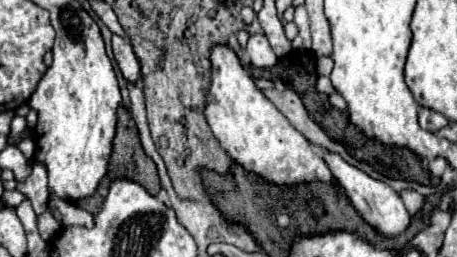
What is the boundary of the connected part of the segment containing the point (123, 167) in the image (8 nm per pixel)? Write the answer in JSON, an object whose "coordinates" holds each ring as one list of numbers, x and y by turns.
{"coordinates":[[124,106,118,108,118,126,116,126,116,138,114,138,114,164,110,164,108,174,102,178,102,182,100,182,100,186,98,186,98,192,94,192,94,194,88,196,88,198,76,200,76,204,78,204,80,208,86,208,90,214,98,212,98,204,102,204,102,196,106,196,106,188,108,188,110,180,112,180,112,178,122,178,122,176,126,176,126,178,130,178,130,180,142,184,142,186,144,186,150,194,154,194,154,196,156,196,158,190,160,190,160,180,158,180,156,164,154,164,152,158,148,158,146,152,142,150,136,124,134,124,134,120,132,120,132,116,130,116,130,110,124,108]]}

